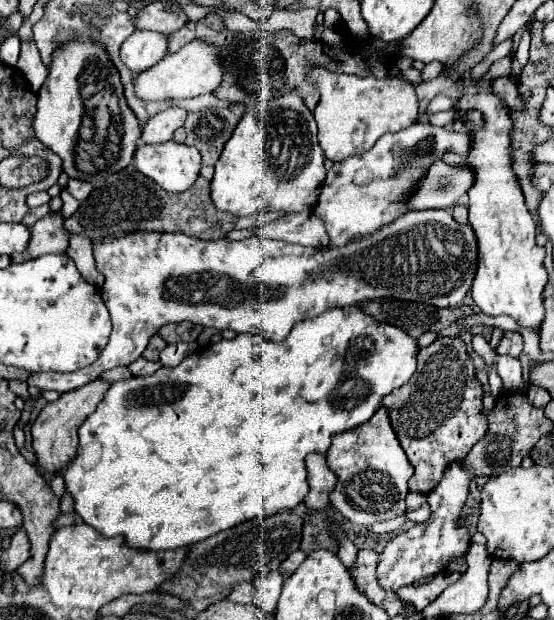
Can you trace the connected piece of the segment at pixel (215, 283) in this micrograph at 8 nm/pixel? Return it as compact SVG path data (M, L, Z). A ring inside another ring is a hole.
M422 210L422 212L408 212L406 216L400 216L398 220L394 220L392 224L386 224L382 226L378 232L374 234L368 234L368 236L360 236L356 240L350 240L346 246L340 246L340 248L326 248L320 250L320 248L306 248L306 246L298 246L298 244L288 244L284 240L270 240L270 238L258 238L258 236L252 236L252 238L246 238L246 240L216 240L216 242L204 242L204 240L198 240L198 238L192 238L192 236L186 236L186 234L156 234L156 232L134 232L134 234L126 234L122 238L104 238L104 240L94 240L92 242L92 250L94 250L94 260L96 260L96 268L100 274L104 274L106 282L102 286L102 300L110 312L110 320L112 320L112 332L110 332L110 340L106 344L106 348L100 352L98 360L92 362L90 366L86 368L80 368L78 372L44 372L44 374L32 374L28 378L28 384L34 384L40 388L40 394L38 396L31 396L30 400L25 403L21 417L18 424L25 426L31 415L31 410L34 403L42 396L44 390L58 390L58 392L68 392L68 390L74 390L74 388L80 388L92 380L96 380L102 372L114 368L114 366L124 366L124 364L130 364L134 360L140 358L140 354L144 352L148 340L156 334L156 330L162 326L162 324L168 324L168 322L182 322L182 320L188 320L188 322L194 322L194 324L200 324L200 326L212 326L212 328L218 328L218 330L234 330L234 332L250 332L250 334L262 334L266 340L272 340L272 342L280 342L284 340L292 326L306 320L306 318L316 318L320 316L322 312L330 310L330 308L338 308L338 306L360 306L368 300L380 300L380 298L398 298L398 300L410 300L410 302L422 302L422 304L432 304L432 306L438 306L438 308L444 308L444 306L458 306L464 296L470 292L472 288L472 280L476 276L476 266L478 266L478 240L476 240L476 234L472 230L470 224L458 224L452 214L448 210ZM450 262L450 280L442 280L442 276L446 274L444 272L444 266Z

